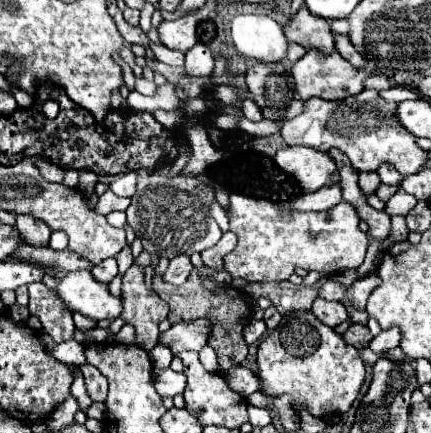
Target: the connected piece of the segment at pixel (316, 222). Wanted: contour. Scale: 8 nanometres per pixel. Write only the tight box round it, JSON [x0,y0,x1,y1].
[225,193,367,283]

